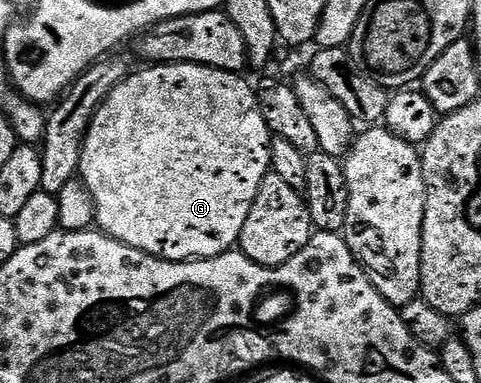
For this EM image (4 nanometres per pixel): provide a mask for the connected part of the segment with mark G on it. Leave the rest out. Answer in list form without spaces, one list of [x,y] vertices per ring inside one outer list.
[[[153,64],[145,67],[149,68],[143,69],[142,72],[130,71],[126,79],[119,82],[97,107],[97,113],[83,142],[79,178],[85,183],[86,190],[95,202],[96,227],[111,238],[127,246],[135,246],[135,250],[158,256],[160,260],[209,260],[212,256],[230,251],[240,241],[243,222],[247,222],[247,214],[251,214],[251,206],[259,194],[259,186],[271,170],[271,133],[267,122],[263,122],[254,85],[241,80],[245,78],[238,73],[224,72],[202,64]]]

